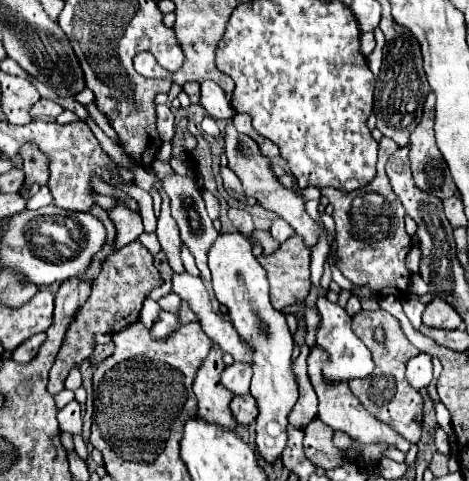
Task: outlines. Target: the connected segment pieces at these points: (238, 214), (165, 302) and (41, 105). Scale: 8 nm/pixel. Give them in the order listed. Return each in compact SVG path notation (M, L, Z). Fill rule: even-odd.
M230 209L228 211L228 217L230 221L236 225L236 229L242 233L242 235L248 235L254 231L254 223L252 223L252 217L248 211L242 211L242 209Z
M168 293L168 295L164 295L158 303L160 303L160 307L162 307L164 311L178 313L178 311L180 311L180 303L182 303L182 299L180 299L176 293Z
M40 99L40 101L30 109L30 115L32 115L34 119L38 119L38 117L42 117L42 115L46 115L46 117L58 117L62 111L64 111L64 107L58 105L56 101Z

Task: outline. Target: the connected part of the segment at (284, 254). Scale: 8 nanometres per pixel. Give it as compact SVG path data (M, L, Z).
M292 235L272 255L260 255L260 265L268 271L270 299L282 311L306 299L310 291L310 249L300 235Z

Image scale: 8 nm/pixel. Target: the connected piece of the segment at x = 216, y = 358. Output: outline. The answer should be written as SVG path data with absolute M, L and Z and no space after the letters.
M212 345L212 353L206 357L202 367L198 369L198 375L194 381L194 393L198 399L200 419L234 431L238 425L230 411L230 401L234 393L228 393L224 385L220 383L220 373L226 367L222 363L222 355L224 355L222 349L218 345Z

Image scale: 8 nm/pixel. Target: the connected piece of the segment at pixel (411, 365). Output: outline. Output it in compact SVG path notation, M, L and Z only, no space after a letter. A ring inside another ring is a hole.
M418 353L408 361L406 379L414 389L424 389L432 381L432 357L428 353Z

